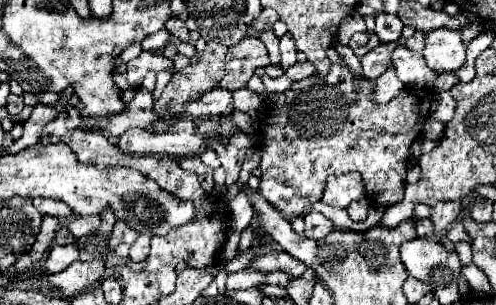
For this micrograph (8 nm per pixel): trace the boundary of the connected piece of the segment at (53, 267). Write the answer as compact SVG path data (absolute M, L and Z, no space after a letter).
M71 243L71 245L65 245L65 247L55 245L49 253L49 259L45 261L45 269L47 269L47 273L59 273L59 271L67 269L77 259L79 259L77 243Z

